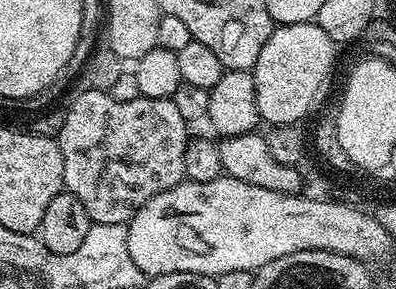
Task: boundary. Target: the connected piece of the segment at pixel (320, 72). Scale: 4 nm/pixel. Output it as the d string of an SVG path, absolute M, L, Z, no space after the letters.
M317 22L275 27L252 69L259 117L267 125L297 125L310 112L318 91L334 68L336 45Z

